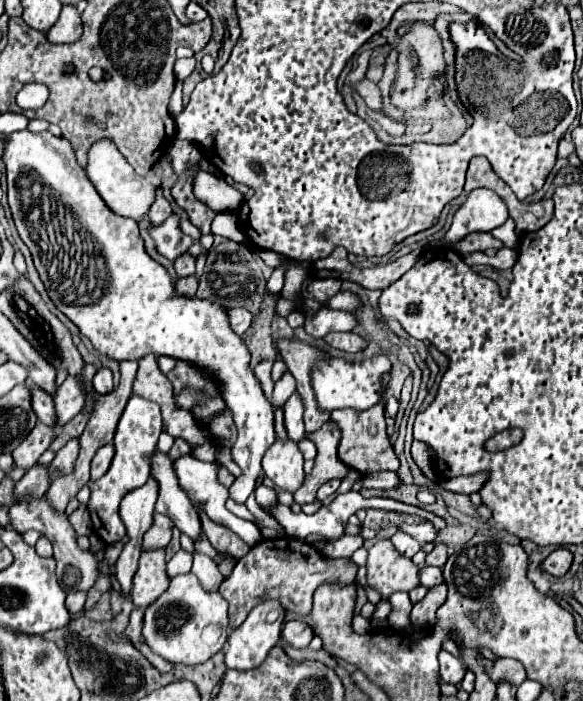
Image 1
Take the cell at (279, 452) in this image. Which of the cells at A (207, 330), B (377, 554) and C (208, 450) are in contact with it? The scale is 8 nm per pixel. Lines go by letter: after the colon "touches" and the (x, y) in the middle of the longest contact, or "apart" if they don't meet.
A: touches (264, 454)
B: apart
C: apart

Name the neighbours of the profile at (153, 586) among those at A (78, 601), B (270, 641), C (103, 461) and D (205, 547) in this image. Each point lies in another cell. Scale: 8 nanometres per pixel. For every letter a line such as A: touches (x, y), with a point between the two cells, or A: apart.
A: apart
B: apart
C: apart
D: apart

